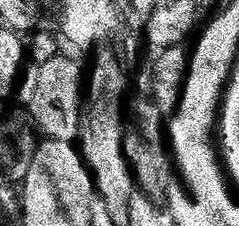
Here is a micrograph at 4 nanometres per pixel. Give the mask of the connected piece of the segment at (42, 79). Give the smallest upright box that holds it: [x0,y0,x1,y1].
[26,55,86,142]

